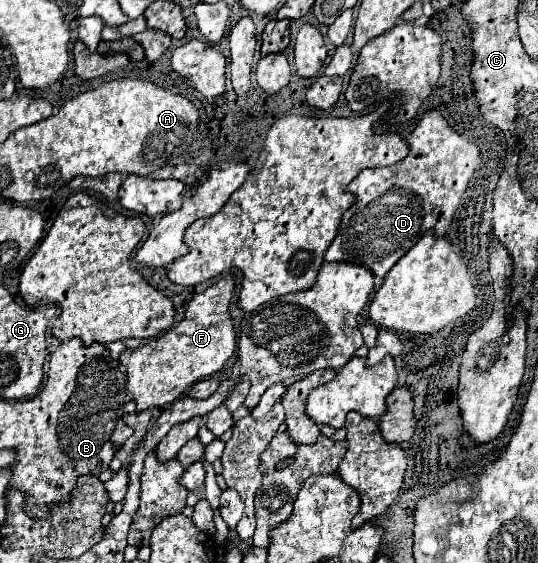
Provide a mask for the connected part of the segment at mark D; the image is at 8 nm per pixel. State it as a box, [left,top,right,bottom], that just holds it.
[325,110,481,278]

